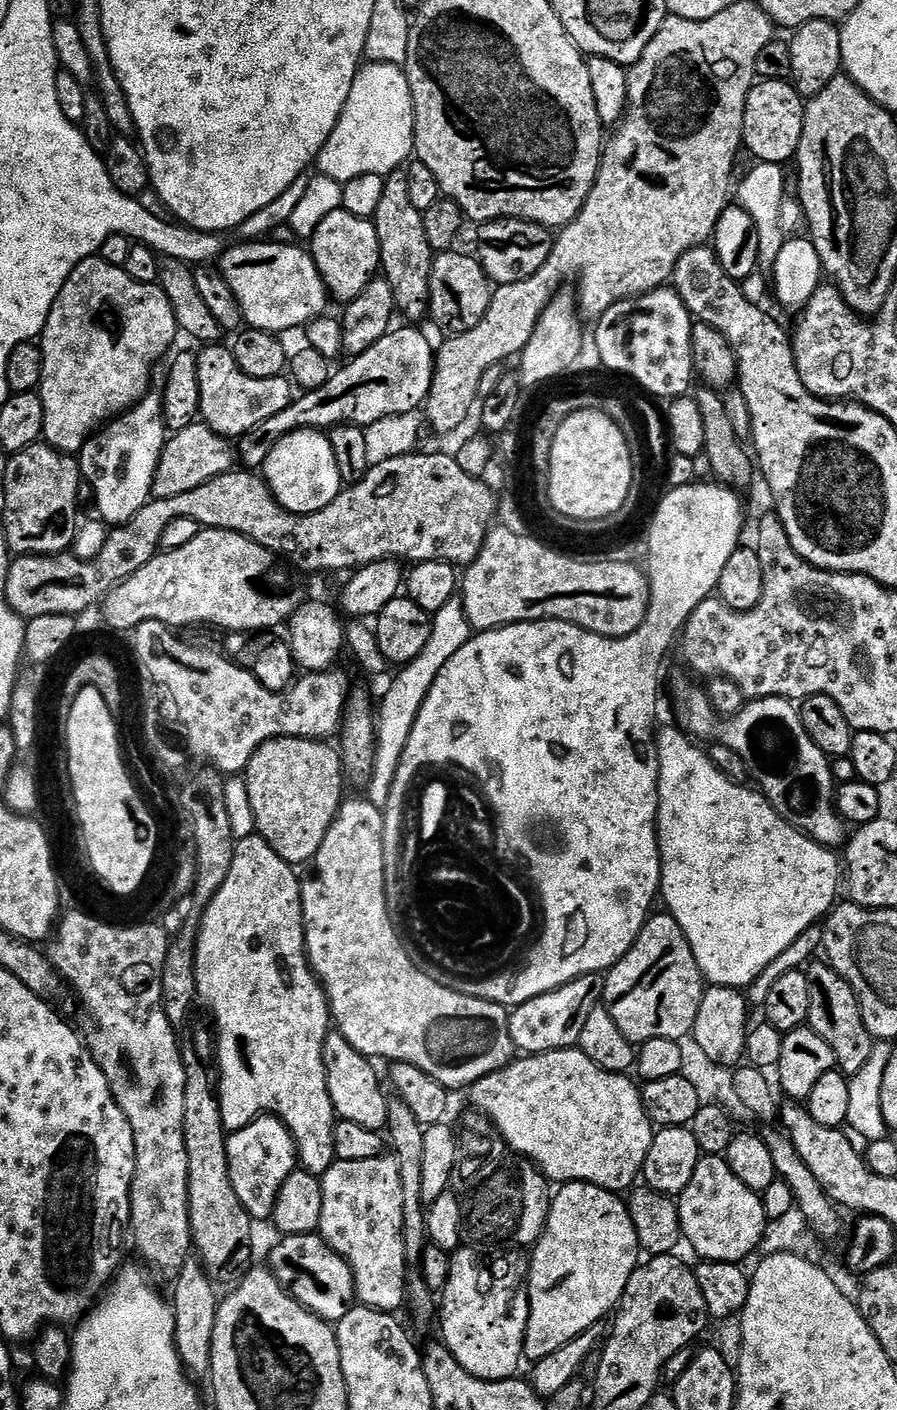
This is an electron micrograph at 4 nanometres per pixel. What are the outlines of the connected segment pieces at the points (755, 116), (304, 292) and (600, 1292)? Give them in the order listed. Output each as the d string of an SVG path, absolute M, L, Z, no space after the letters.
M784 78L761 79L753 87L752 92L748 95L748 102L744 105L744 144L757 157L757 161L766 164L783 165L784 160L790 161L797 155L799 142L803 136L804 112L806 100L798 96L794 89L787 84Z
M244 242L241 248L229 247L219 257L223 279L229 277L235 281L240 296L236 302L243 301L247 311L242 315L245 321L253 329L260 329L264 332L285 334L291 328L303 329L312 323L313 320L323 317L330 301L330 291L324 282L324 276L318 270L315 260L312 259L311 251L295 248L292 244L264 244L268 242Z
M568 1182L563 1185L564 1188L556 1197L550 1201L550 1207L547 1209L547 1227L537 1241L532 1252L532 1266L526 1272L526 1289L528 1291L529 1306L529 1326L528 1334L525 1337L524 1354L529 1361L537 1362L548 1355L554 1354L558 1349L566 1346L572 1340L578 1338L584 1333L591 1333L596 1323L603 1318L607 1312L612 1312L616 1308L616 1303L625 1299L626 1293L629 1291L632 1278L638 1271L638 1265L641 1263L640 1252L642 1253L642 1245L640 1243L640 1235L636 1229L636 1221L633 1213L628 1213L628 1208L623 1204L621 1197L615 1192L609 1192L607 1188L599 1188L596 1184L581 1184L579 1182Z

